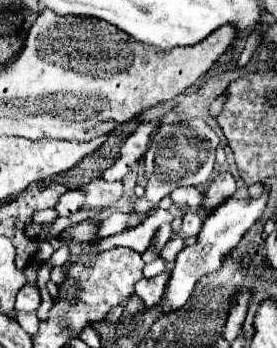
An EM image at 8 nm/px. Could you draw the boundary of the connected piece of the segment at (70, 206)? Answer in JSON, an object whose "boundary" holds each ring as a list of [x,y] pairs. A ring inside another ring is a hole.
{"boundary":[[[71,189],[71,191],[67,191],[61,199],[59,199],[59,203],[57,203],[57,213],[61,215],[61,217],[69,217],[69,215],[73,215],[75,211],[79,211],[79,207],[83,205],[83,201],[85,201],[85,193],[81,191],[81,189]]]}

